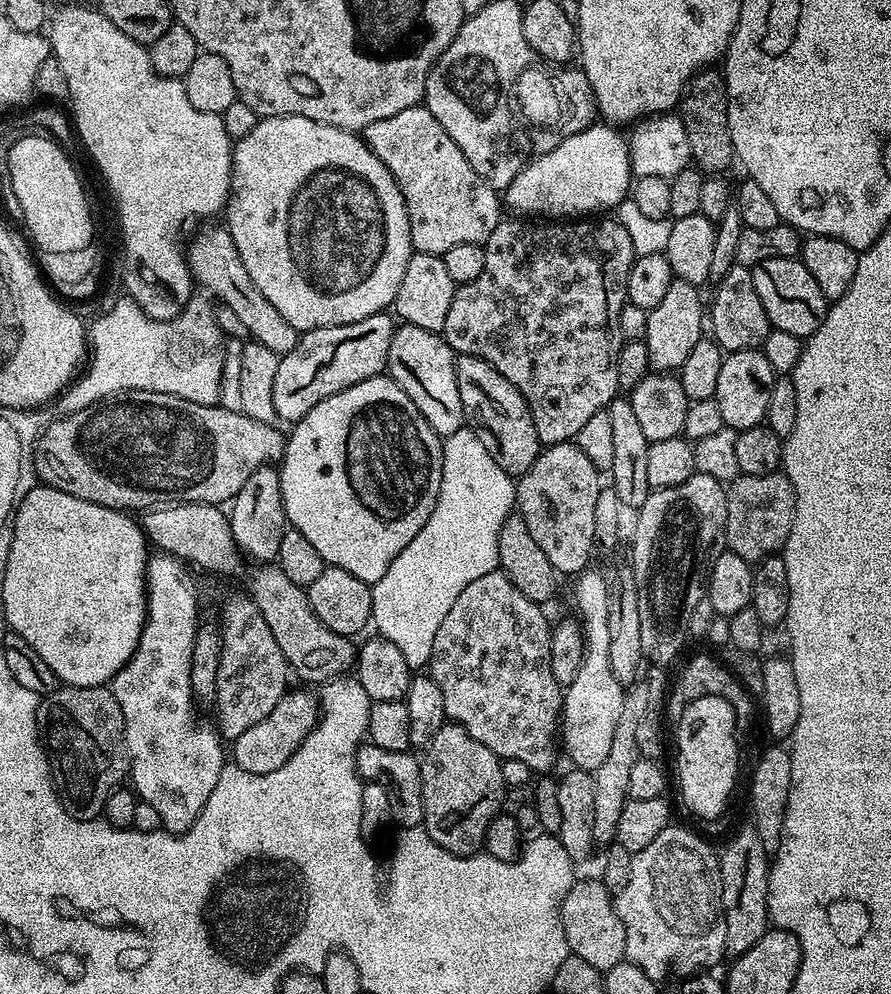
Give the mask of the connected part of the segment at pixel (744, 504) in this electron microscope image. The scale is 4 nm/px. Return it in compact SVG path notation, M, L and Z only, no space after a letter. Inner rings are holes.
M780 470L761 476L740 474L727 485L726 491L728 493L728 517L724 534L727 547L731 552L749 562L759 562L768 556L777 555L781 551L780 547L785 547L788 544L790 526L794 518L796 495L794 494L794 486L788 481L788 477Z

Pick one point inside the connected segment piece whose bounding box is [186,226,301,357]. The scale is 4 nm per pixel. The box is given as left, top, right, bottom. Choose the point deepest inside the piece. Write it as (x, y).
(213, 259)

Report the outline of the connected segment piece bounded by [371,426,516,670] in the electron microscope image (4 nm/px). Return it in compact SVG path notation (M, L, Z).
M469 427L459 428L454 434L443 437L442 443L444 445L442 482L440 483L440 493L436 499L434 510L426 522L426 526L422 526L422 530L418 530L414 542L410 542L410 546L406 546L406 550L402 550L402 554L398 554L398 558L394 558L394 562L390 562L390 570L386 570L386 574L382 574L382 578L378 578L378 582L371 585L371 623L374 625L374 628L376 624L375 631L379 635L384 636L390 642L394 642L394 646L398 646L398 650L402 650L402 658L406 658L406 662L413 670L427 669L428 659L434 646L434 634L438 634L438 626L442 626L442 618L446 618L446 613L450 611L450 606L454 606L454 601L458 598L458 594L462 594L462 590L466 590L466 586L470 586L470 582L482 578L482 574L490 574L499 569L498 530L502 530L502 522L506 522L506 518L513 515L516 502L516 486L513 477L508 476L506 470L502 470L502 466L498 466L498 462L494 462L494 458L490 458L490 450L486 450L486 446L482 446L482 442L478 440Z

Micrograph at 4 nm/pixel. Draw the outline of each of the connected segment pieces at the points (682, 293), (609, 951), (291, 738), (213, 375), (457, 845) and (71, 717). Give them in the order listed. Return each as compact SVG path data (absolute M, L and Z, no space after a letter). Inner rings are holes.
M674 278L666 290L665 297L649 312L644 341L653 371L677 371L703 337L704 301L702 302L699 292L697 285Z
M577 879L562 902L560 921L571 955L582 958L582 962L590 962L590 966L602 974L625 963L626 930L622 926L622 918L618 918L616 913L613 894L599 879Z
M289 690L285 692L284 697L262 718L262 722L250 726L250 730L245 730L243 734L238 734L231 741L230 756L239 768L246 770L250 774L265 776L278 766L282 766L298 750L298 746L310 734L310 730L315 726L318 719L318 700L315 695L308 692L295 692Z
M130 298L120 299L114 310L96 316L86 332L90 345L86 367L60 393L59 411L67 414L86 410L105 396L132 390L150 390L158 394L174 394L186 398L186 402L216 404L223 378L226 337L220 331L213 305L204 300L189 300L183 313L173 320L152 320Z
M445 722L434 734L420 760L420 785L424 803L424 823L430 838L459 856L471 856L484 843L486 826L501 811L506 787L500 769L501 759L482 742L470 738L460 724Z
M61 686L54 692L48 693L40 701L40 708L36 711L36 724L40 727L40 735L42 743L48 753L48 765L52 767L52 782L56 786L56 794L64 803L64 809L68 811L71 816L79 820L95 820L103 813L106 806L106 798L110 798L112 792L117 791L121 787L120 784L125 783L126 777L130 772L130 765L128 762L128 747L124 741L124 715L122 714L122 706L118 706L118 698L114 698L111 687L101 686L99 688L74 688L71 686Z

